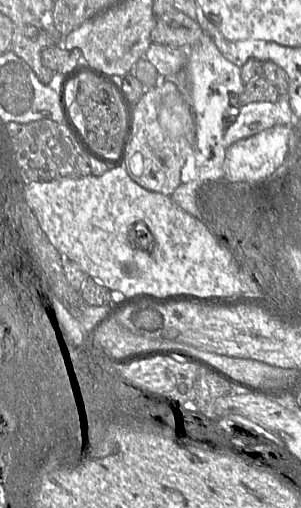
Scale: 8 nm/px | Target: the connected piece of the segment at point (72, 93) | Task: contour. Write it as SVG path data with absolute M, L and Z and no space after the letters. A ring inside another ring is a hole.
M82 73L65 85L64 96L71 120L89 146L106 158L121 158L128 132L130 108L123 103L116 88L108 81Z

